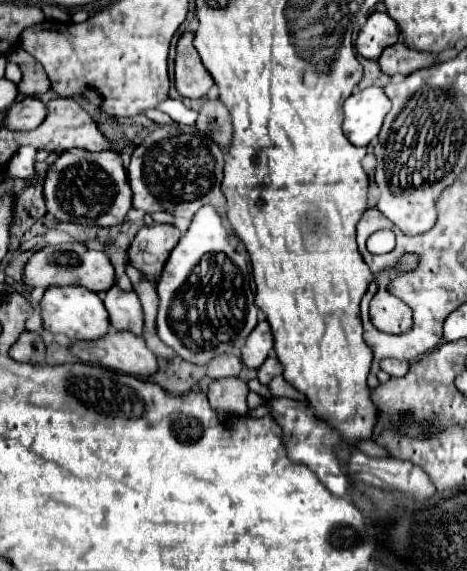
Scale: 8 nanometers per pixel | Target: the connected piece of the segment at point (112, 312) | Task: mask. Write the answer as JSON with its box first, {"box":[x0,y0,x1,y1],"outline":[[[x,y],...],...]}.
{"box":[105,285,143,333],"outline":[[[113,285],[105,293],[105,309],[109,311],[109,321],[117,331],[129,331],[129,333],[143,333],[143,309],[139,305],[139,299],[135,291],[123,291],[117,285]]]}

